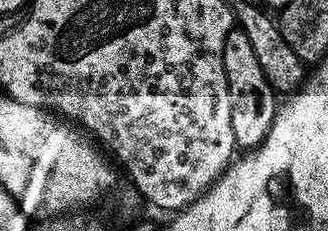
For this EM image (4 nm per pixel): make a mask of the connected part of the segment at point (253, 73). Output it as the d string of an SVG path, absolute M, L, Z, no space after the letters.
M235 27L226 36L222 66L228 79L228 95L232 97L234 144L239 150L249 151L266 138L272 127L276 112L276 94L264 71L260 71L260 62L252 51L252 43L248 41L248 35L244 35L242 29Z

